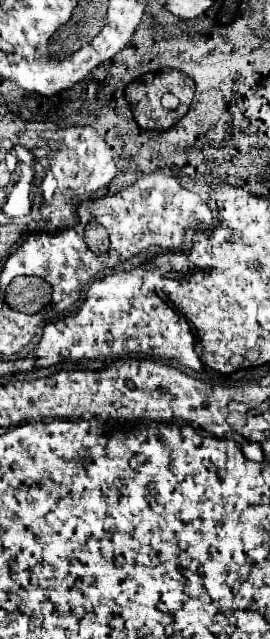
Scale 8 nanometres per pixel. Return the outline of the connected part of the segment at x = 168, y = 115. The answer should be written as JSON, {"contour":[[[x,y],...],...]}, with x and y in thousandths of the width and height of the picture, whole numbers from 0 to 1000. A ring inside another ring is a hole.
{"contour":[[[604,106],[589,113],[544,113],[522,122],[493,125],[470,138],[463,138],[463,153],[493,172],[493,185],[507,188],[507,194],[522,200],[552,200],[552,203],[619,203],[633,197],[648,197],[700,172],[700,163],[715,156],[715,144],[722,144],[722,128],[663,113],[663,110],[633,110],[633,106]],[[611,144],[633,144],[663,153],[663,166],[648,172],[611,172],[596,166],[596,150]]]}

